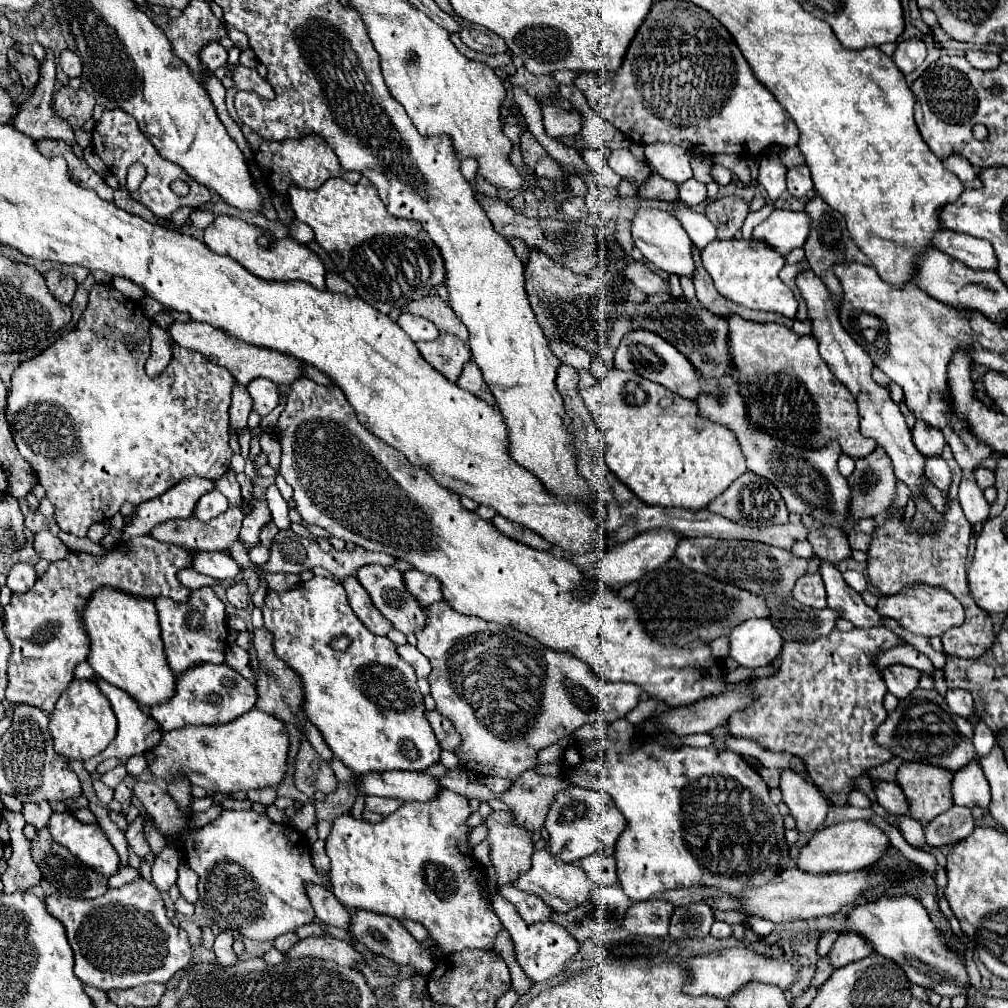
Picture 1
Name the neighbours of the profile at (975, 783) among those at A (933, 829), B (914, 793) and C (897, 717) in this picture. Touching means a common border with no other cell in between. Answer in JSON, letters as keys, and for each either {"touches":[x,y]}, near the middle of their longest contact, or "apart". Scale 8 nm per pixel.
{"A":{"touches":[962,806]},"B":{"touches":[951,789]},"C":{"touches":[965,764]}}

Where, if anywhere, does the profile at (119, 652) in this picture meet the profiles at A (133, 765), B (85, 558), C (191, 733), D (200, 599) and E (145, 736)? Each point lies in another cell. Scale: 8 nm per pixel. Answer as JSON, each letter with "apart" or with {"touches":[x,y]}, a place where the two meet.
{"A":"apart","B":{"touches":[88,602]},"C":"apart","D":{"touches":[163,641]},"E":{"touches":[118,687]}}

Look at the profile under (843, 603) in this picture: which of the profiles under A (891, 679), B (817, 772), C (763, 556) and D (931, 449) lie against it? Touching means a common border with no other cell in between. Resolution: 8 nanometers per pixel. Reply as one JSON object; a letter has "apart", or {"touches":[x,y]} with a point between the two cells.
{"A":"apart","B":{"touches":[868,628]},"C":{"touches":[835,611]},"D":"apart"}

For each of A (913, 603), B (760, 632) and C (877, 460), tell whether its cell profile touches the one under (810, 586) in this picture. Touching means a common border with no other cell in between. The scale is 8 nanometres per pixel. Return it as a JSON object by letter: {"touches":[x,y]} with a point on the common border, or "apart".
{"A":"apart","B":"apart","C":"apart"}

